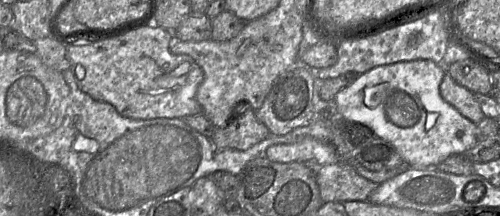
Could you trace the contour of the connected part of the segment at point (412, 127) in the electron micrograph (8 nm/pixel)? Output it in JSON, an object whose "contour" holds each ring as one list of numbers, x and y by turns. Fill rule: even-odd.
{"contour":[[412,60,377,66,361,74,351,85,334,97,339,114,346,120,362,123,375,135,391,143,409,168,436,168,452,154,463,154,477,143,476,125,465,118,440,95,446,67,432,60]]}

